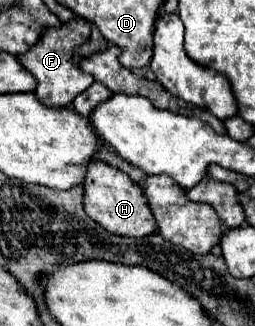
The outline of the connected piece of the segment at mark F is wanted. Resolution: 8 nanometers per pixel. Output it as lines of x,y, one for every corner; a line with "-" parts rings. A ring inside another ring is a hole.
76,17
68,23
62,23
62,27
48,27
38,43
34,47
30,47
30,51
18,55
18,61
20,65
32,73
38,81
38,87
36,87
36,97
50,105
50,107
66,107
72,103
72,99
76,95
80,95
84,89
88,89
92,83
94,83
94,77
80,71
74,63
72,63
72,49
82,45
90,35
90,27
88,27
88,21
82,19
82,17

